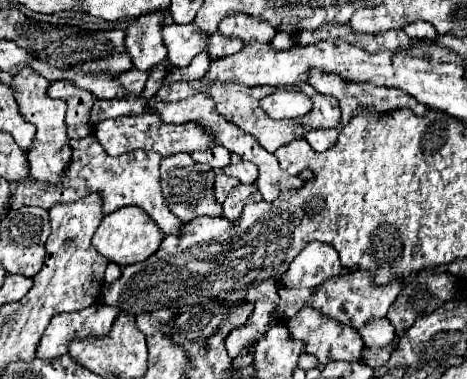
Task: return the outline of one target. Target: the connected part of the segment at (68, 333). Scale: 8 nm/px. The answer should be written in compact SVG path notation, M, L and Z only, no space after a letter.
M94 302L90 308L72 314L54 314L38 342L36 358L64 356L68 344L76 338L106 336L120 314L122 310L118 306L108 306L102 302Z

